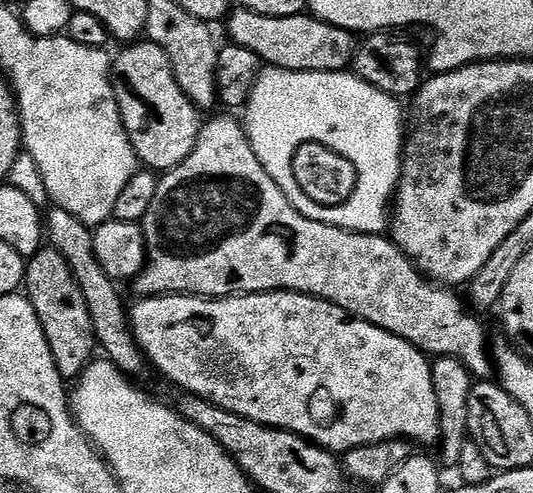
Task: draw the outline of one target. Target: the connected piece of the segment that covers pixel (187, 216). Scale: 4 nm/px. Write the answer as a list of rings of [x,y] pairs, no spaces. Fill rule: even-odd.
[[[222,112],[222,115],[219,118],[210,118],[201,123],[199,132],[198,132],[198,139],[196,140],[196,148],[192,148],[192,152],[188,156],[188,160],[184,160],[179,166],[176,168],[172,168],[171,170],[165,171],[158,179],[158,187],[156,188],[156,196],[152,200],[152,208],[148,208],[148,212],[142,218],[140,223],[142,228],[142,235],[144,236],[144,240],[146,241],[146,267],[143,268],[142,271],[139,272],[138,277],[133,279],[132,287],[134,286],[134,290],[138,293],[138,296],[142,298],[156,298],[163,294],[192,294],[195,298],[235,298],[237,294],[266,294],[269,290],[290,290],[294,294],[307,294],[308,296],[312,296],[313,298],[319,298],[320,300],[324,300],[325,302],[331,302],[332,304],[336,304],[341,310],[346,310],[349,314],[354,315],[355,318],[362,318],[368,324],[372,324],[376,328],[384,328],[384,332],[392,332],[392,336],[400,336],[405,342],[411,342],[416,349],[422,351],[423,354],[427,356],[433,356],[434,358],[459,358],[461,362],[466,365],[466,371],[469,374],[473,374],[475,379],[478,380],[486,380],[491,377],[495,373],[494,364],[492,361],[492,354],[491,351],[488,349],[488,342],[486,346],[486,330],[482,327],[482,322],[477,313],[472,312],[471,307],[469,305],[464,304],[462,306],[462,302],[460,299],[457,298],[455,291],[453,289],[447,288],[429,278],[426,277],[425,274],[422,273],[421,270],[418,269],[415,261],[413,258],[409,258],[409,256],[400,249],[397,244],[394,243],[389,237],[383,236],[381,234],[354,234],[351,230],[341,230],[340,228],[336,228],[335,226],[329,226],[328,224],[324,224],[323,222],[314,222],[308,216],[304,216],[299,210],[294,207],[291,202],[288,200],[288,196],[284,196],[284,192],[280,188],[280,184],[276,184],[276,180],[272,180],[272,176],[268,176],[268,172],[264,172],[264,164],[260,164],[260,160],[256,156],[256,152],[252,148],[252,144],[250,143],[250,137],[246,135],[246,128],[245,125],[241,121],[238,122],[236,119],[237,117],[231,116],[229,113]]]

